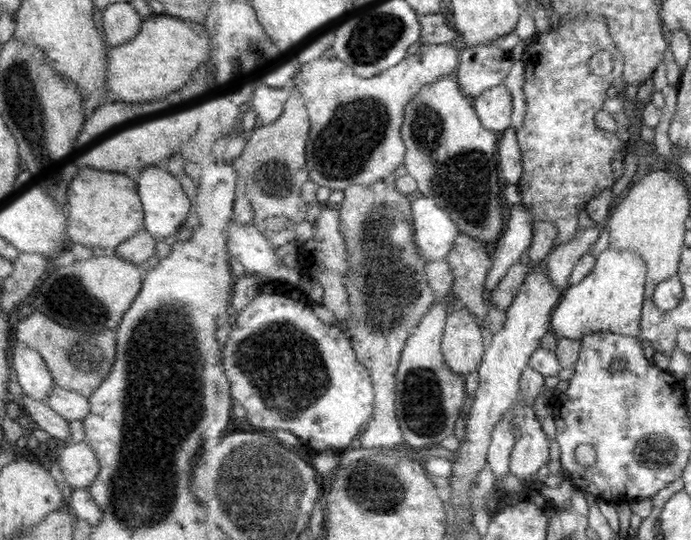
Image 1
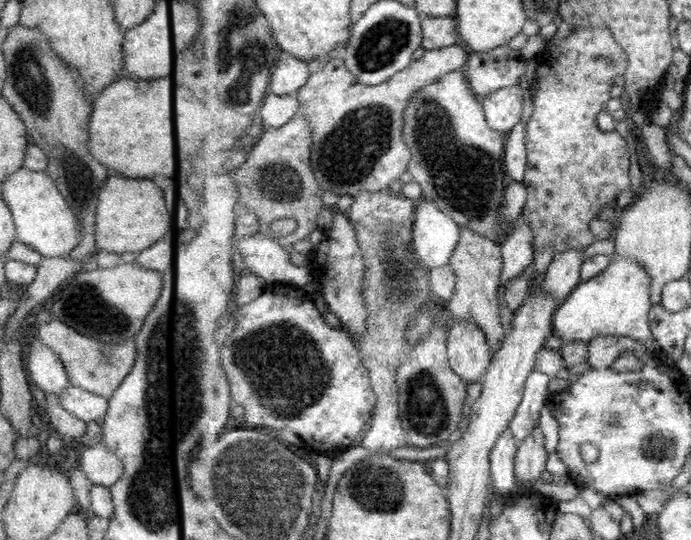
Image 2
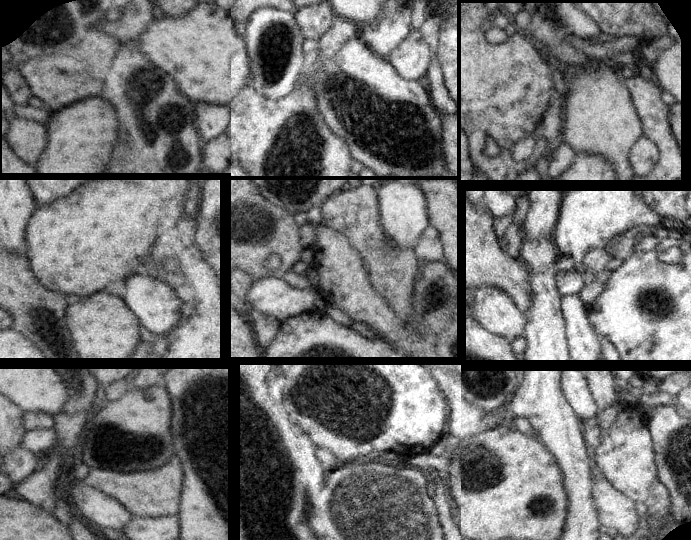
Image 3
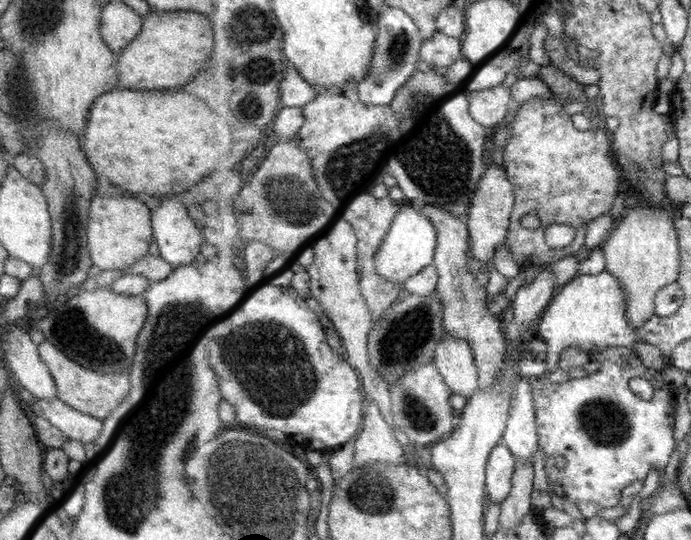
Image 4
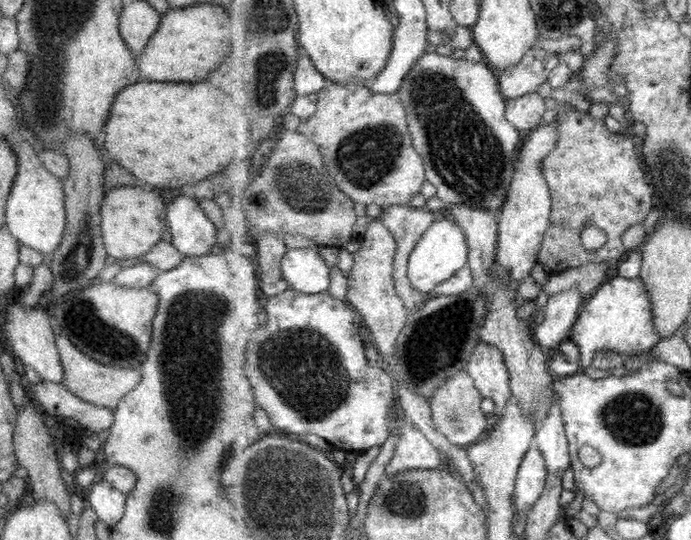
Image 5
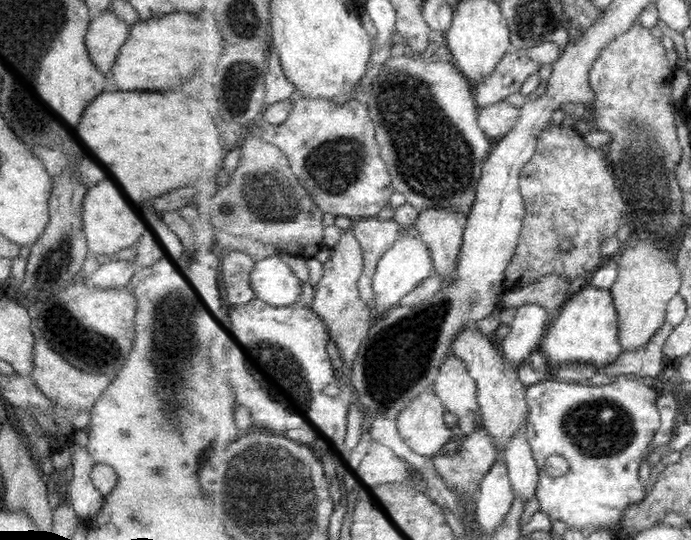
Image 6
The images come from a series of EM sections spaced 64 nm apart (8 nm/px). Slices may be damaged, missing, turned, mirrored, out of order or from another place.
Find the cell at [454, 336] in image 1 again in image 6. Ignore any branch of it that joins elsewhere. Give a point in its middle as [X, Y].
[457, 390]

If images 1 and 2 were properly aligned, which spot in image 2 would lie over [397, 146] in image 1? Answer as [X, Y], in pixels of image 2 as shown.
[403, 150]

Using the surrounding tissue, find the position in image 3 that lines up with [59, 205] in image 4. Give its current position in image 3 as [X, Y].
[39, 334]

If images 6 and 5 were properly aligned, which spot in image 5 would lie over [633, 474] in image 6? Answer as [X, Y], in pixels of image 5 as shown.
[664, 464]

